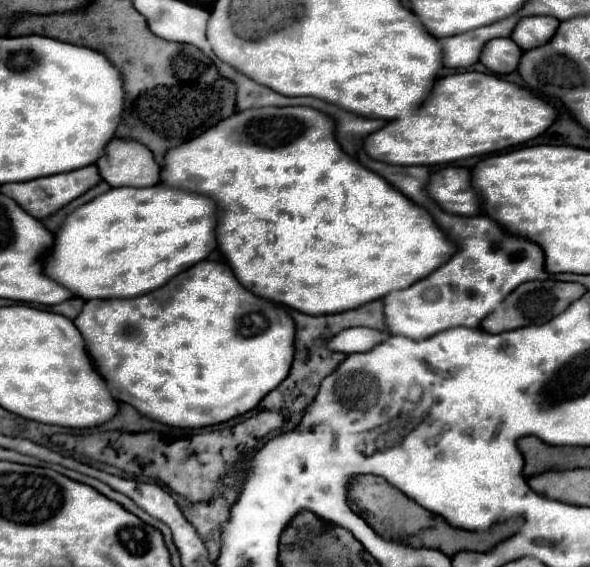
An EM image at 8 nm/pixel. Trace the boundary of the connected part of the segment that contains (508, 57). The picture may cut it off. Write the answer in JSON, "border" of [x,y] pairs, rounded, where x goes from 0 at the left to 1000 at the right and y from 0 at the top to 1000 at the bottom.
{"border":[[[868,69],[827,72],[824,86],[817,90],[817,111],[844,132],[875,125],[881,101],[885,101],[885,86]]]}

